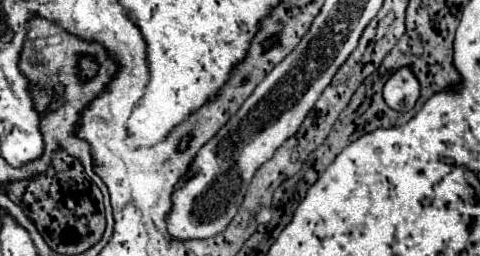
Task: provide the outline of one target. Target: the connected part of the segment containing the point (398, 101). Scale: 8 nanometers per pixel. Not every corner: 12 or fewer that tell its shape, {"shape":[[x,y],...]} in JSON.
{"shape":[[410,67],[398,69],[384,85],[390,109],[410,111],[420,81]]}

